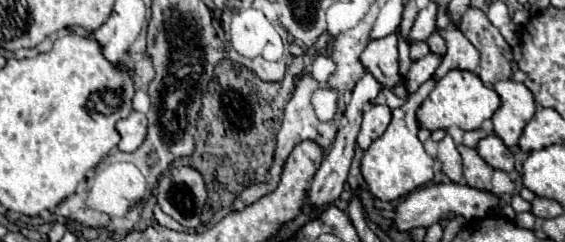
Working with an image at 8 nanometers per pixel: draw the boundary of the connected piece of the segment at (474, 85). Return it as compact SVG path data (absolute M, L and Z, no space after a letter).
M450 70L442 80L438 80L436 88L422 102L416 116L418 122L428 130L446 130L450 126L460 126L462 130L478 130L482 122L492 118L498 108L500 96L494 88L486 86L478 74L468 70Z

